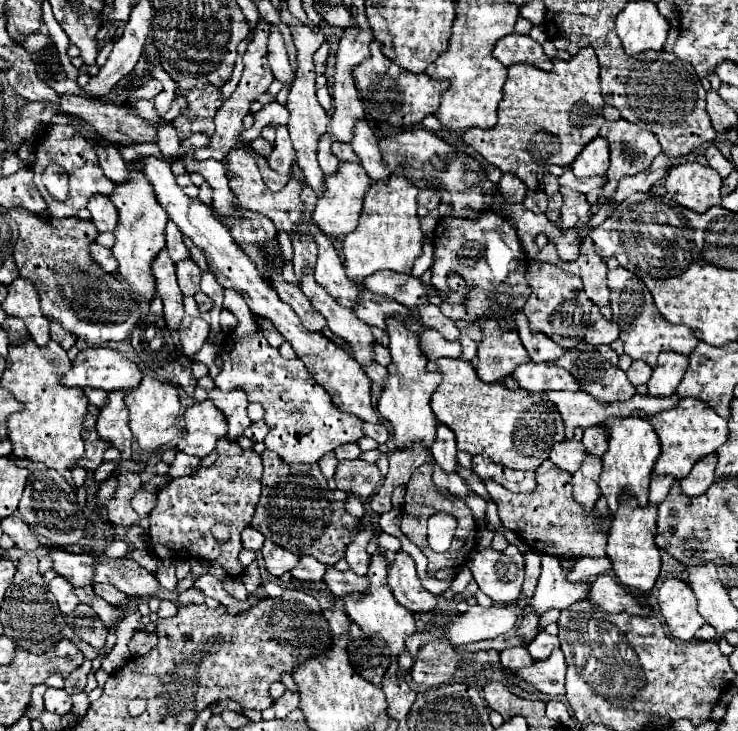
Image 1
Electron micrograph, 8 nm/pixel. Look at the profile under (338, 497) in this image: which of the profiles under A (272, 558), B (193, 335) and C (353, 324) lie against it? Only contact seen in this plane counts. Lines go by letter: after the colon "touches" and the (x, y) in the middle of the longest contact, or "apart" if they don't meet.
A: touches (282, 547)
B: apart
C: apart

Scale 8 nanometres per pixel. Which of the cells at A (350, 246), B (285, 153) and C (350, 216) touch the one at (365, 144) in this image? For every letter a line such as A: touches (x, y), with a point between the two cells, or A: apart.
A: touches (382, 180)
B: apart
C: touches (366, 172)

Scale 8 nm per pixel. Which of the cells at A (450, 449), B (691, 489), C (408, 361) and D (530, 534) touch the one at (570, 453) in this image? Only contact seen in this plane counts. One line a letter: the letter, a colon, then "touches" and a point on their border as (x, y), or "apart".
A: apart
B: apart
C: apart
D: touches (559, 467)

